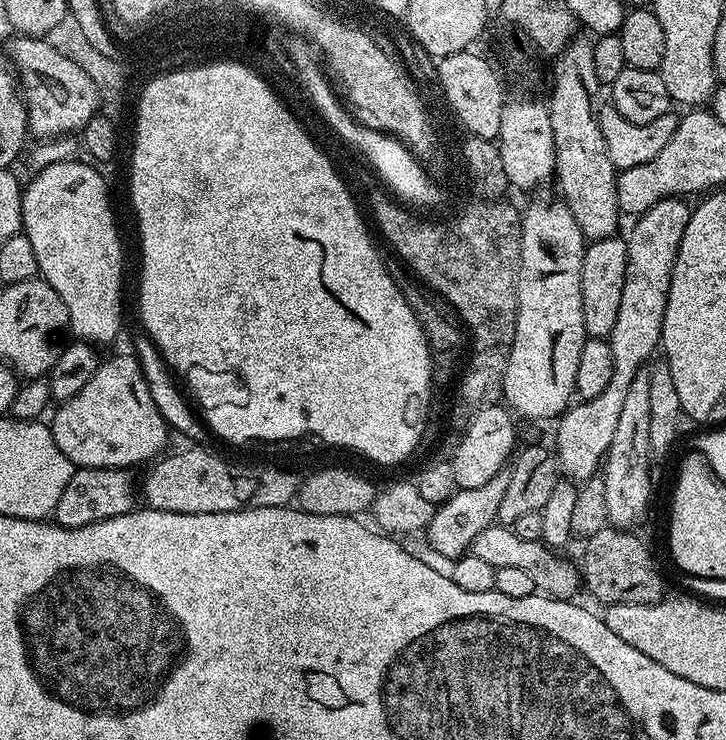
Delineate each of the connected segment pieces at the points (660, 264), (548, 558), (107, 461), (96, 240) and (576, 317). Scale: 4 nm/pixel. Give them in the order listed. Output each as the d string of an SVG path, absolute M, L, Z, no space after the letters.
M665 198L660 200L650 210L635 217L632 229L626 233L628 249L626 250L626 278L622 282L622 302L618 305L618 319L614 321L614 330L606 339L610 346L610 354L614 358L614 374L610 374L610 383L606 390L592 400L585 400L579 406L572 406L559 417L560 425L556 428L555 455L559 467L569 481L583 482L597 475L602 461L608 455L608 447L614 438L614 429L618 426L618 418L622 415L622 406L630 391L630 382L641 375L644 363L647 365L653 359L652 351L659 349L664 335L664 315L666 302L670 294L670 278L674 274L674 262L678 258L678 246L682 246L682 234L686 234L686 226L692 217L692 208L684 198Z
M494 522L478 538L474 538L470 549L471 555L483 558L490 562L490 566L526 570L534 578L537 589L557 600L572 600L576 591L581 591L582 577L579 567L568 560L559 560L557 549L548 547L543 540L531 540L530 538L518 538L518 534L511 526L505 526Z
M135 355L112 356L109 360L107 357L90 382L57 408L60 409L50 419L52 437L58 442L58 450L62 450L76 468L132 470L135 464L147 465L165 451L170 427L150 396Z
M80 159L54 162L39 169L36 177L23 185L22 232L34 246L39 275L66 306L71 335L97 345L108 344L120 332L124 248L120 245L108 184L95 163Z
M563 199L536 200L520 217L522 228L523 275L520 282L520 320L514 330L514 338L506 355L508 365L504 371L504 395L507 407L513 413L521 412L532 420L548 420L559 417L573 403L578 378L578 358L582 358L582 346L586 339L582 322L582 258L586 241L574 214Z

